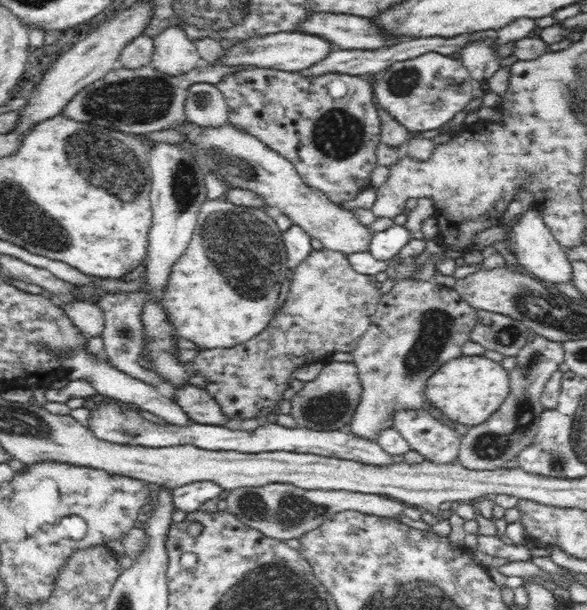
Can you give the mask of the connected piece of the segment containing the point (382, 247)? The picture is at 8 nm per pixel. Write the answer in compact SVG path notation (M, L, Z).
M393 224L384 231L373 232L369 253L377 261L391 260L411 239L411 233L401 225Z

